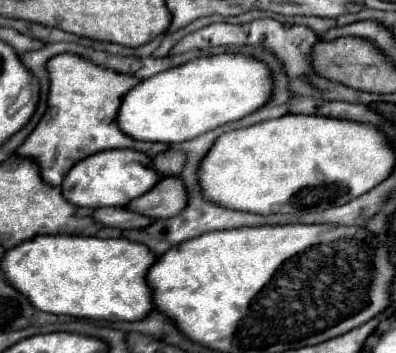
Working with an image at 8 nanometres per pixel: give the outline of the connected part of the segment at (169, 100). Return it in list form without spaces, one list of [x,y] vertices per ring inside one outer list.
[[[243,54],[195,58],[173,70],[155,74],[149,80],[141,80],[123,98],[117,124],[129,138],[177,144],[255,112],[269,102],[271,92],[271,72],[255,58]]]

